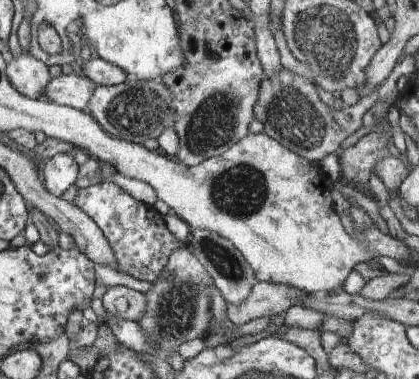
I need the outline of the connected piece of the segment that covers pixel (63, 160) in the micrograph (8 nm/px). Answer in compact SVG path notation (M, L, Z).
M74 151L56 153L47 158L44 163L43 174L46 189L51 194L60 197L79 177L79 166L75 161Z

